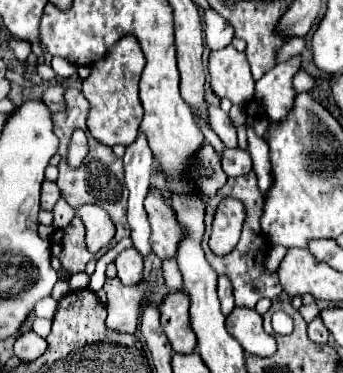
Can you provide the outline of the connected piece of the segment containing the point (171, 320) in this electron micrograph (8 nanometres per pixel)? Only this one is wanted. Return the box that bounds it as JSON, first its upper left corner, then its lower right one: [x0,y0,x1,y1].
[160,292,196,354]

